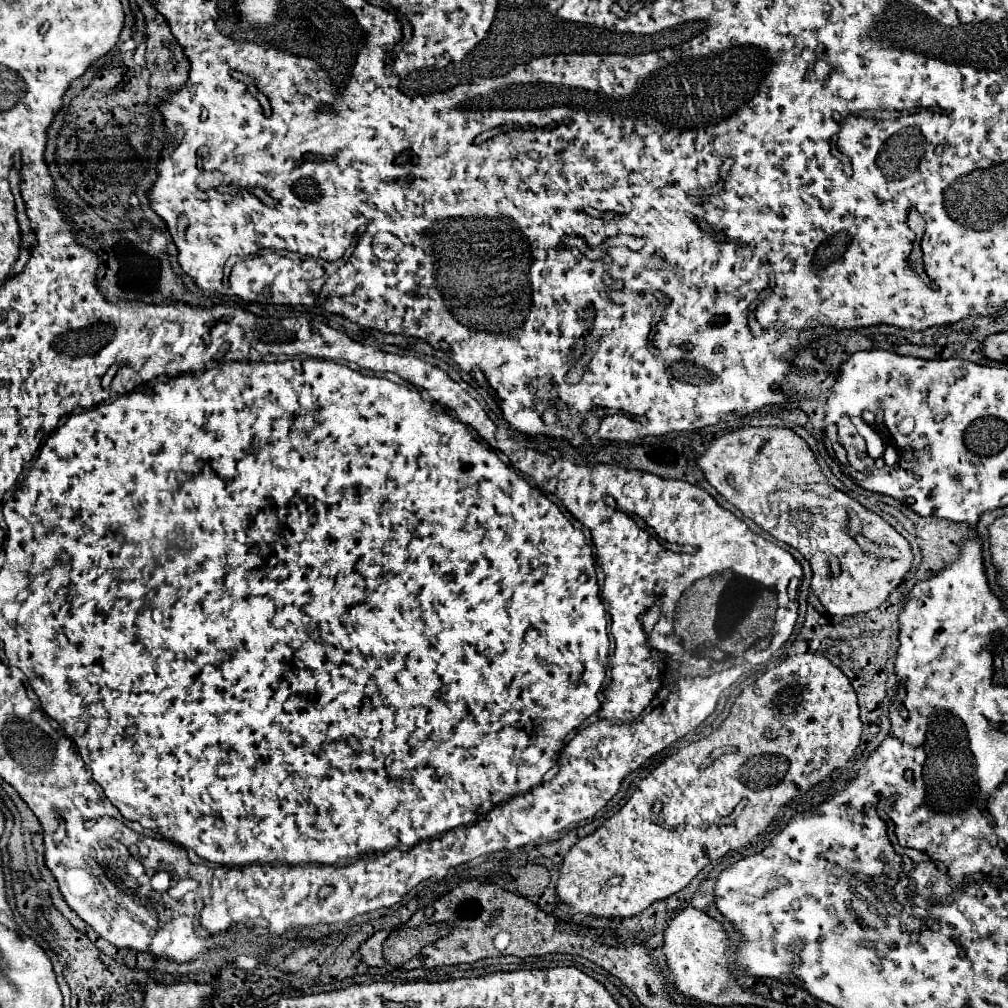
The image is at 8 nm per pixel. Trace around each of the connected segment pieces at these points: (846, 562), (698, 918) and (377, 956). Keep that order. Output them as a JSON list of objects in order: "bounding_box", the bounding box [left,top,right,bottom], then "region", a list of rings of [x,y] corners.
[{"bounding_box":[697,427,913,615],"region":[[[741,427],[725,433],[711,443],[697,459],[697,465],[719,495],[733,503],[745,517],[753,519],[775,539],[801,551],[813,567],[811,589],[829,615],[859,615],[877,609],[911,569],[913,553],[909,543],[885,519],[837,491],[821,473],[805,439],[787,427]]]},{"bounding_box":[663,907,741,1007],"region":[[[693,907],[683,909],[665,929],[663,955],[667,961],[667,969],[673,973],[673,985],[679,993],[699,1003],[717,1007],[741,1005],[741,987],[731,973],[727,953],[729,947],[723,927],[703,911],[697,911]]]},{"bounding_box":[359,931,388,967],"region":[[[377,931],[373,937],[369,937],[361,947],[359,947],[359,955],[361,961],[369,967],[388,967],[388,963],[383,961],[383,931]]]}]

